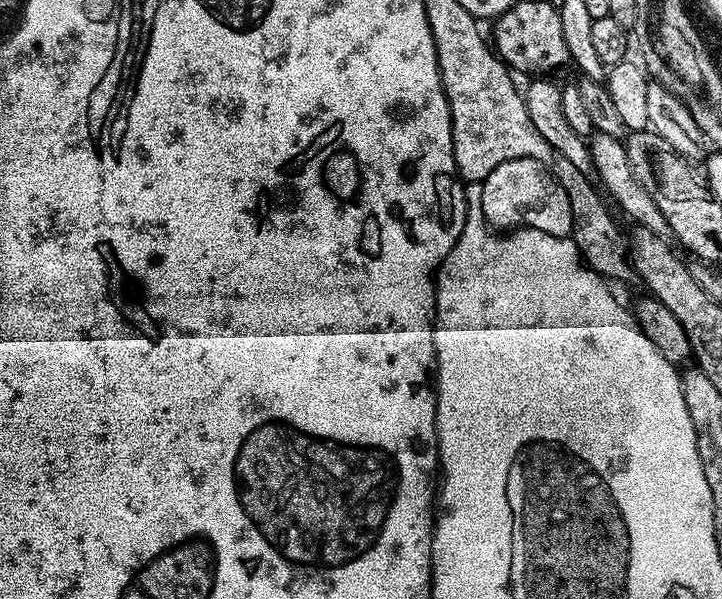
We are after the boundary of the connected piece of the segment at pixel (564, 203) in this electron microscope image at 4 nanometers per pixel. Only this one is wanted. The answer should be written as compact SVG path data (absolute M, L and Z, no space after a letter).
M511 159L502 162L481 181L484 220L498 232L519 227L542 230L552 237L569 237L573 230L573 206L570 196L548 168L533 159Z

